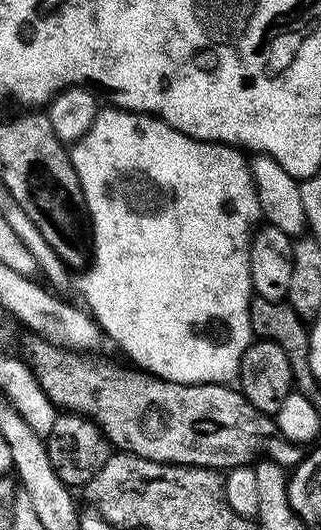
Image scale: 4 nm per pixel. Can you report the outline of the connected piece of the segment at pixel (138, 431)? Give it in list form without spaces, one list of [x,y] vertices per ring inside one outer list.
[[[31,336],[28,339],[23,346],[22,357],[31,367],[45,396],[60,411],[83,415],[94,421],[116,451],[136,454],[161,464],[207,466],[220,472],[254,463],[260,456],[285,468],[294,468],[305,457],[304,447],[281,436],[281,428],[275,426],[274,417],[259,413],[234,385],[222,382],[168,382],[166,378],[156,378],[130,365],[102,366],[99,362],[82,362],[78,353],[54,346],[44,338]]]

